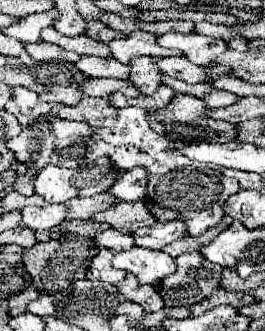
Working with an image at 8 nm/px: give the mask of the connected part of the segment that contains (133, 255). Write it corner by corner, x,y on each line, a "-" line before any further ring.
141,247
115,253
115,257
111,259
111,265
115,269
133,273
139,285
155,285
175,271
173,257
169,257
163,251
145,251

